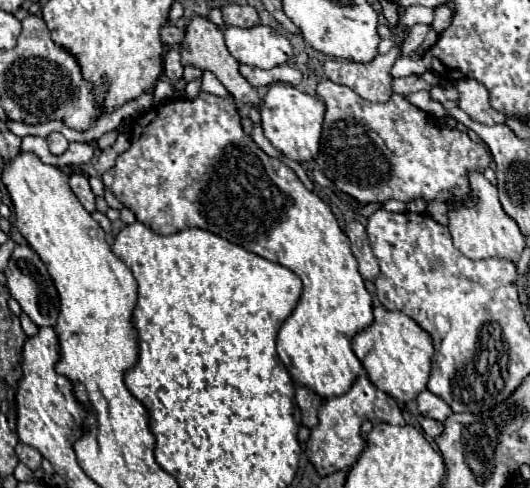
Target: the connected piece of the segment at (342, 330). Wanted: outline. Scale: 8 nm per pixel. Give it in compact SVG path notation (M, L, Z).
M200 91L192 101L176 99L152 107L142 121L132 125L130 149L116 157L114 167L102 175L102 181L142 225L158 235L172 235L182 229L198 227L294 271L302 279L304 289L296 309L278 331L278 357L298 385L310 387L322 399L342 395L350 389L362 371L362 363L354 355L350 341L374 319L372 297L364 289L364 279L358 273L350 241L338 227L330 207L308 191L290 167L280 159L268 157L254 139L244 133L242 117L232 95L216 97Z

